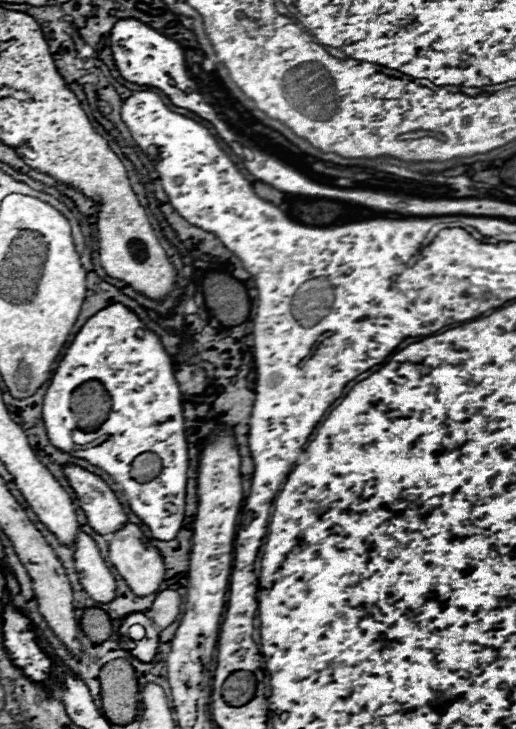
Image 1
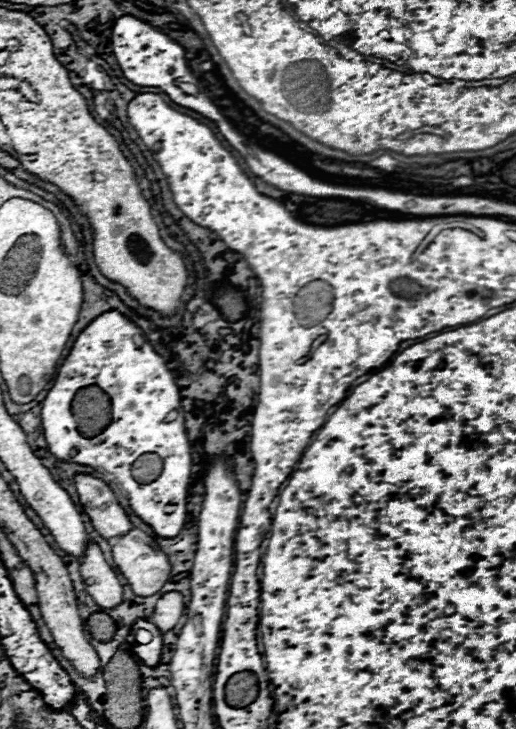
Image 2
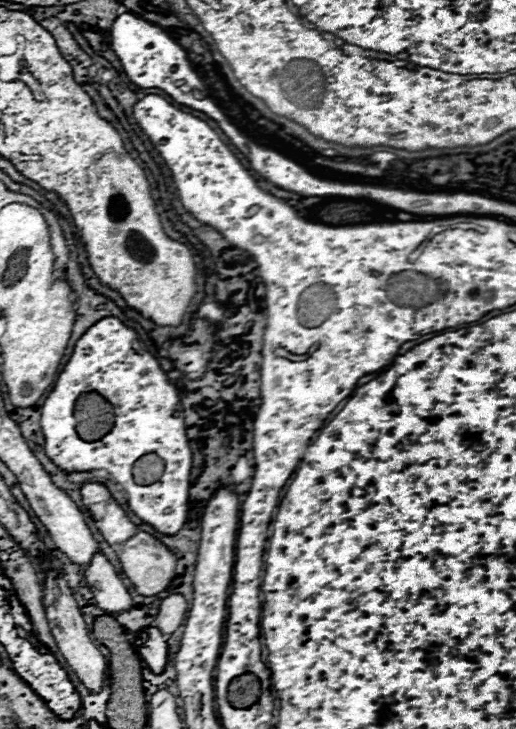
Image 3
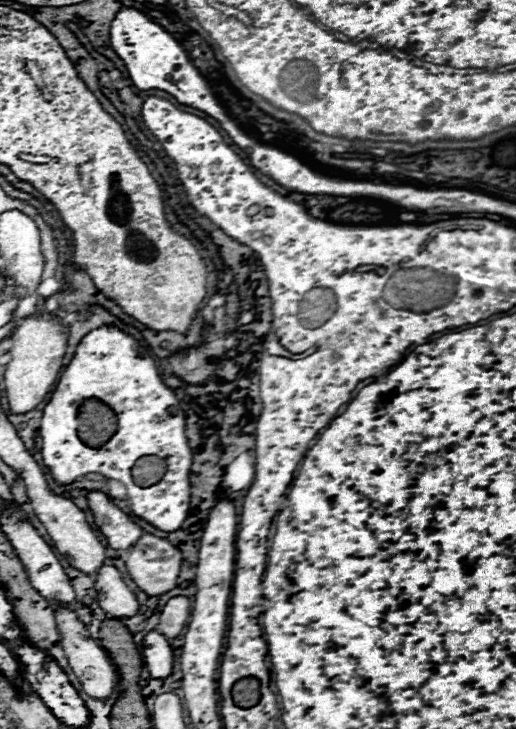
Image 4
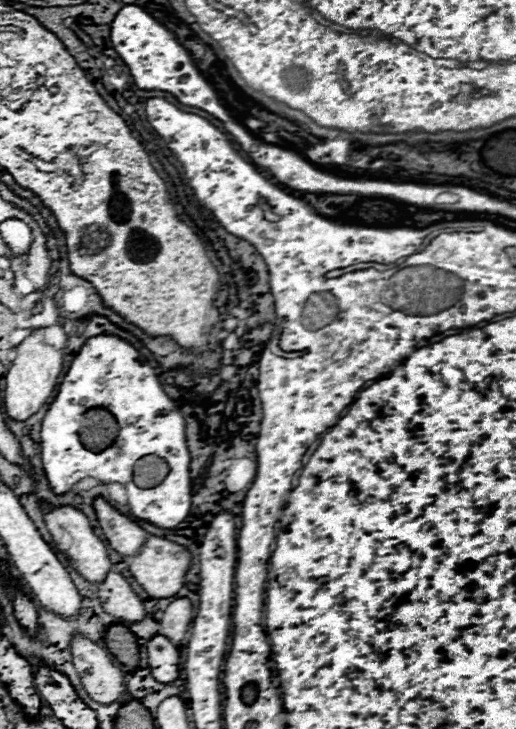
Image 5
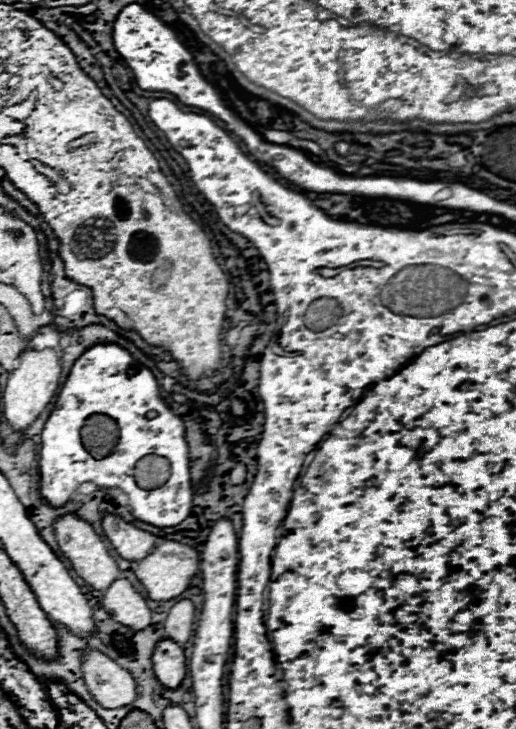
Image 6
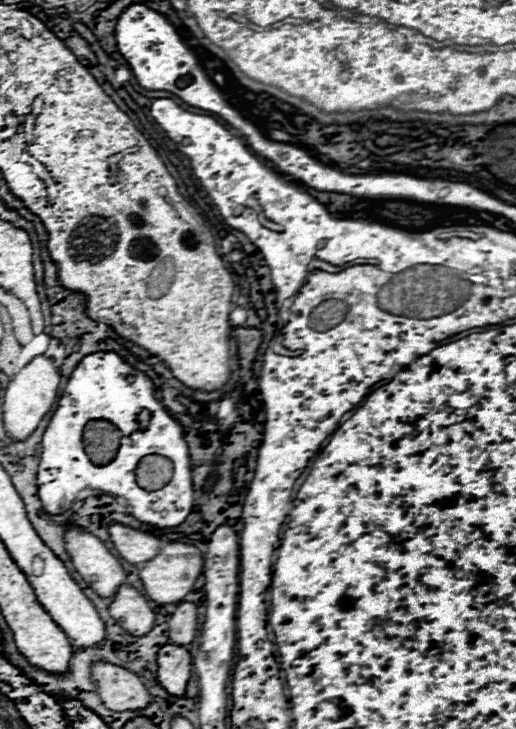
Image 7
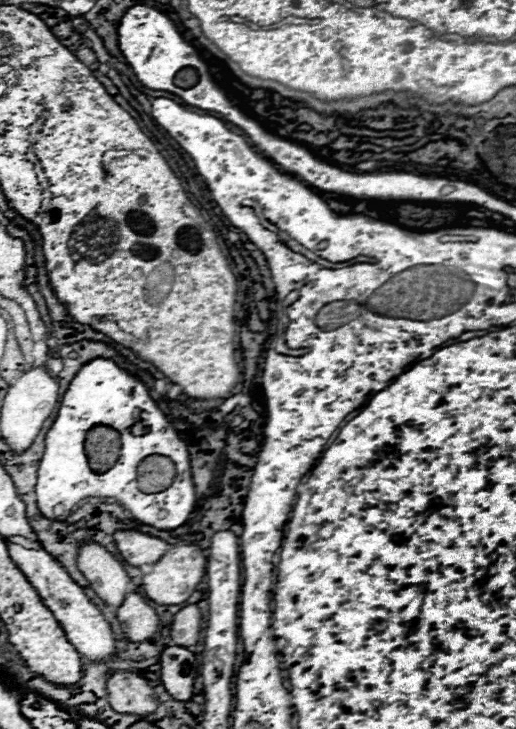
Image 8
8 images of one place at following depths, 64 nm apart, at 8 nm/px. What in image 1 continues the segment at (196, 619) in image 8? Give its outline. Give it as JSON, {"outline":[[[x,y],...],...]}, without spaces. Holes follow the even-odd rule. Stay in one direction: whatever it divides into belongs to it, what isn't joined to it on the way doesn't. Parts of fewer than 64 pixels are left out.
{"outline":[[[162,590],[152,604],[152,610],[146,612],[146,616],[154,622],[158,630],[164,630],[178,618],[180,604],[182,596],[176,590]]]}

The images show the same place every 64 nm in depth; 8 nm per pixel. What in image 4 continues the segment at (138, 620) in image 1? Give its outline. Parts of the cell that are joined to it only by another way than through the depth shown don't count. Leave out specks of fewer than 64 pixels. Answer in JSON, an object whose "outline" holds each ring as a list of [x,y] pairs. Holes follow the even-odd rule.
{"outline":[[[160,632],[146,634],[146,638],[142,642],[142,656],[146,658],[150,676],[164,680],[172,674],[174,650],[164,634],[160,634]]]}

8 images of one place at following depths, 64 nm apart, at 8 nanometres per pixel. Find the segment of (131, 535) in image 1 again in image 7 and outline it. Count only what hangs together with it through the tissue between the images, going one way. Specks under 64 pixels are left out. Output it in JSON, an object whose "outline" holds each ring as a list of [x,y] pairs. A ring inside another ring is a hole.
{"outline":[[[170,542],[160,550],[160,554],[154,560],[146,562],[146,566],[140,570],[140,580],[150,600],[158,604],[174,604],[174,602],[182,602],[184,596],[194,590],[194,584],[202,574],[202,570],[204,570],[204,558],[196,546]]]}

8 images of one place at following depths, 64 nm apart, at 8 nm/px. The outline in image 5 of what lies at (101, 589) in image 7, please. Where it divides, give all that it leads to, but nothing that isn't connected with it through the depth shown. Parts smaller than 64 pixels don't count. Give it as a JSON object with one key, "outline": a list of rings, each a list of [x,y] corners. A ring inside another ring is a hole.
{"outline":[[[48,504],[42,506],[46,510],[44,514],[44,520],[46,520],[46,526],[54,538],[54,544],[58,546],[58,550],[66,556],[66,560],[70,562],[70,566],[82,576],[86,578],[88,582],[94,582],[94,584],[102,584],[108,576],[108,572],[112,570],[112,562],[110,562],[110,556],[106,552],[106,546],[104,542],[94,534],[88,518],[72,508],[72,506],[62,506],[62,508],[50,508]]]}

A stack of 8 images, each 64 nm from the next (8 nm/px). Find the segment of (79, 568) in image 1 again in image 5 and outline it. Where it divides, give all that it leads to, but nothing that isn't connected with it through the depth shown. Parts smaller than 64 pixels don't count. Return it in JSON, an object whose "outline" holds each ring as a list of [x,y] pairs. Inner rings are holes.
{"outline":[[[110,572],[106,584],[98,586],[98,596],[104,612],[114,616],[118,622],[138,622],[146,618],[140,596],[130,588],[128,580],[122,574]]]}

